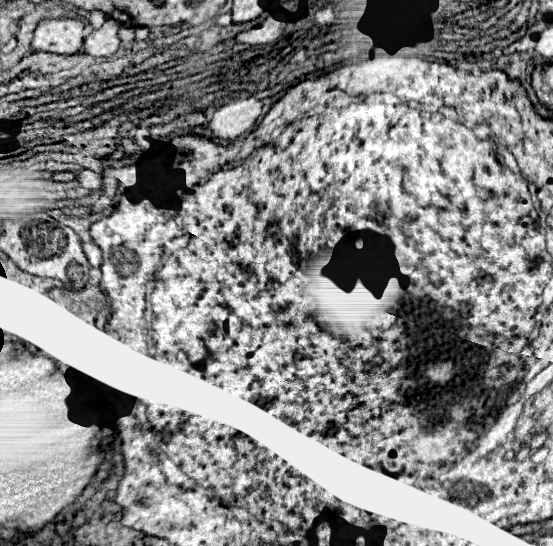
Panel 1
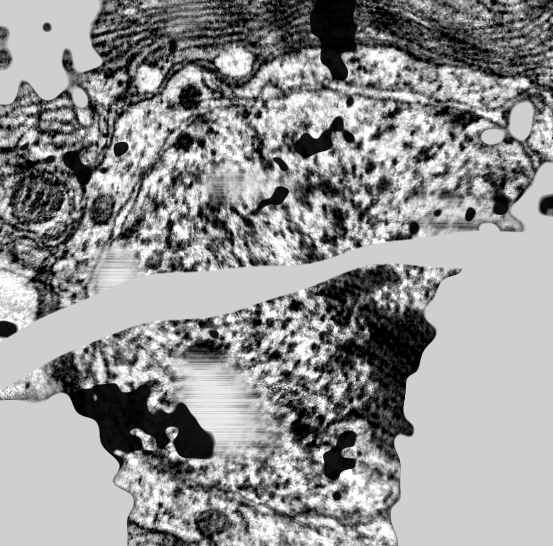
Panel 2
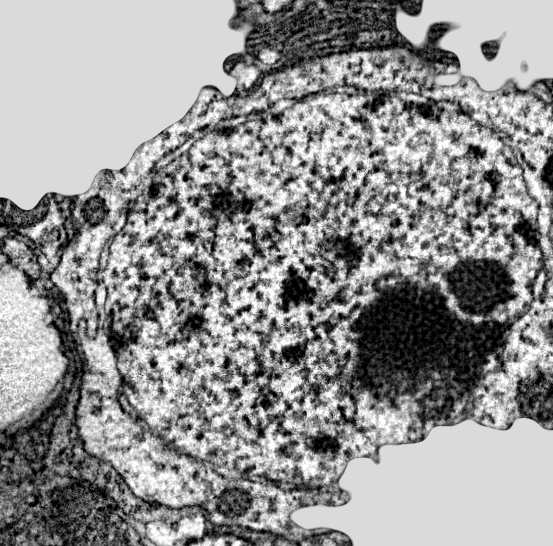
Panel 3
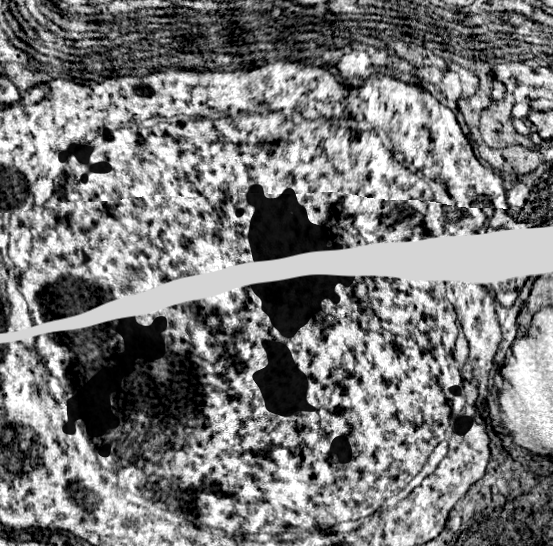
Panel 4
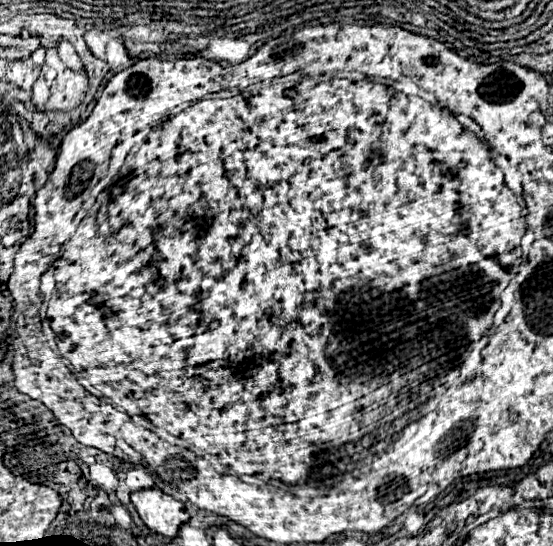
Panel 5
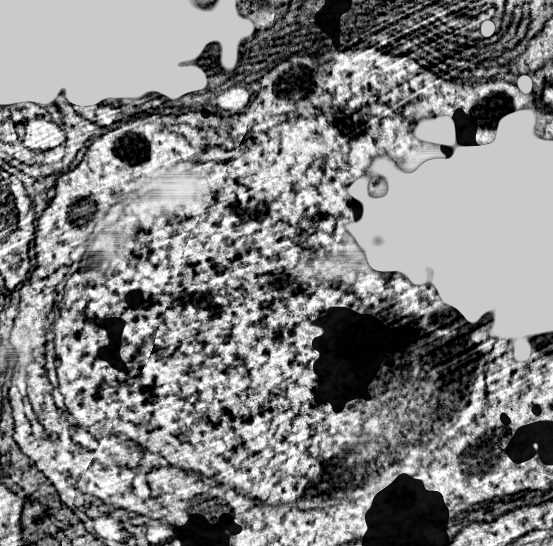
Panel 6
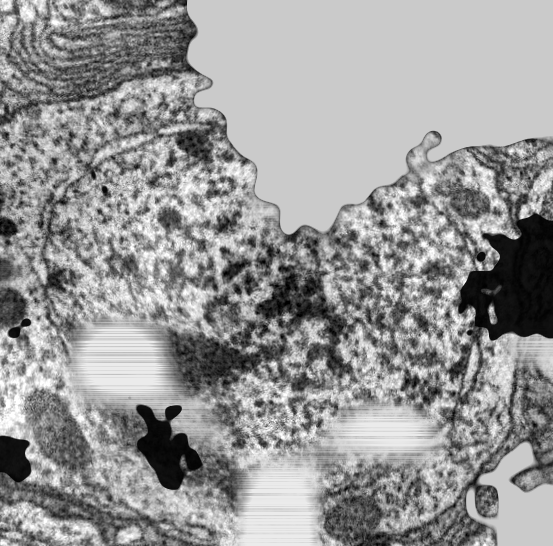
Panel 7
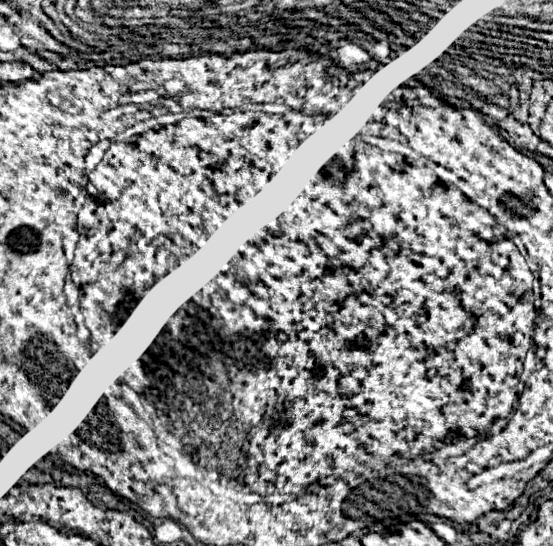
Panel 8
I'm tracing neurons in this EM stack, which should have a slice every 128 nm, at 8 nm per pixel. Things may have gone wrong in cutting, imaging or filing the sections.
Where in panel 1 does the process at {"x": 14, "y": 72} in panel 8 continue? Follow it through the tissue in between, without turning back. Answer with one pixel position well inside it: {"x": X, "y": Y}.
{"x": 552, "y": 87}

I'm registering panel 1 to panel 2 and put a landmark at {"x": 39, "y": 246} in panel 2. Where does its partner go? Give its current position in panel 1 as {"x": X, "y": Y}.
{"x": 65, "y": 286}

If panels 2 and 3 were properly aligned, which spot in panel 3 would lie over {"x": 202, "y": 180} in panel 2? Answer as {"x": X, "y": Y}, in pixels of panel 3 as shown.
{"x": 209, "y": 206}

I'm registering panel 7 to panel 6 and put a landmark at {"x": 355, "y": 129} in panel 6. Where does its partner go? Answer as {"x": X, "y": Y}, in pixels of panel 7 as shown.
{"x": 202, "y": 142}

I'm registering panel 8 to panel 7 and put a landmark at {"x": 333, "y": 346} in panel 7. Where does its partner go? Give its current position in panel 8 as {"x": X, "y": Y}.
{"x": 373, "y": 344}

